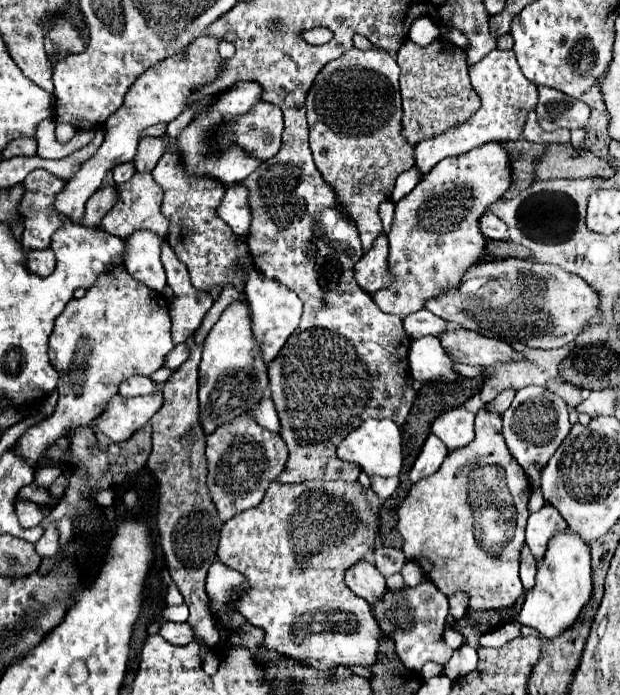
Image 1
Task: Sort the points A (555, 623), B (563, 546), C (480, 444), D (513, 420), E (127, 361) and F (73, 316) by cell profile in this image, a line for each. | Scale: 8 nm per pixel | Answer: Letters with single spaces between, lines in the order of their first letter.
A B
C
D
E F

